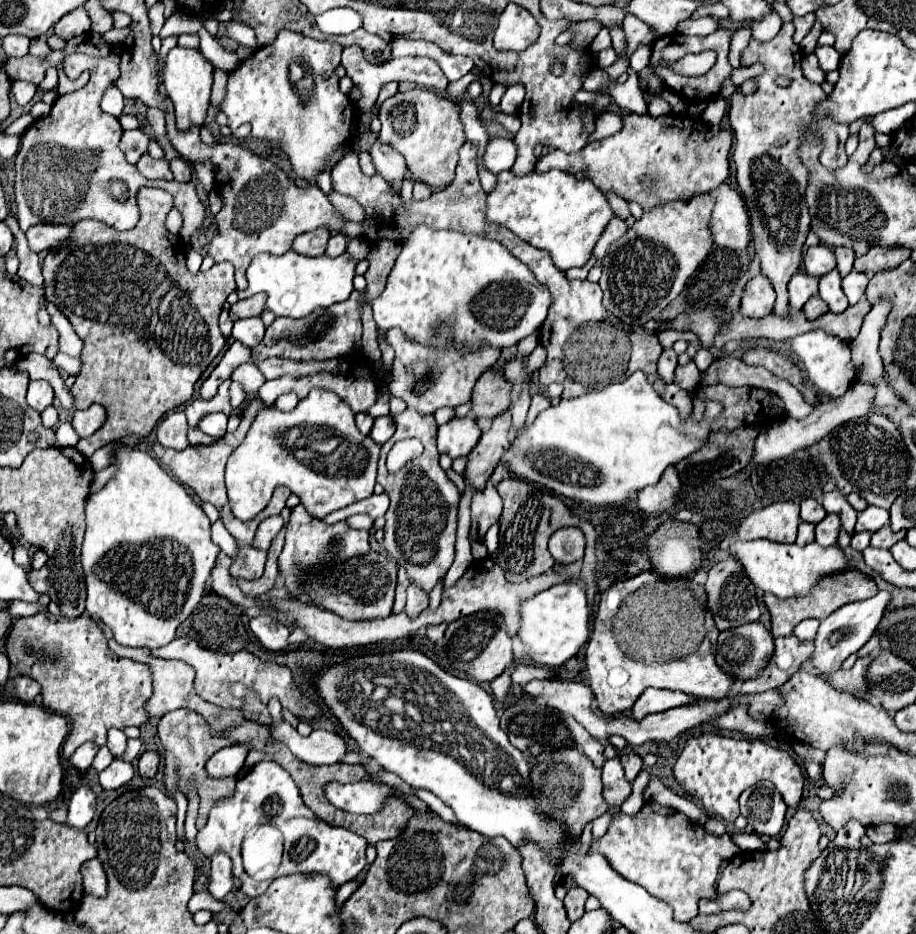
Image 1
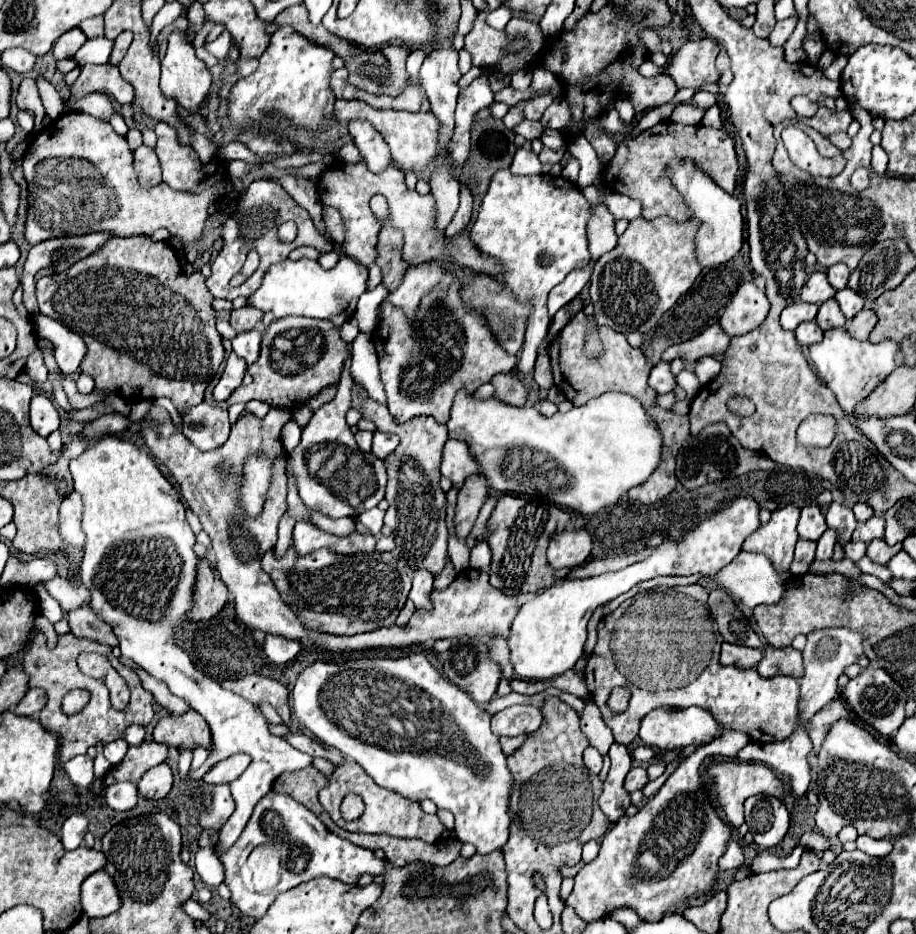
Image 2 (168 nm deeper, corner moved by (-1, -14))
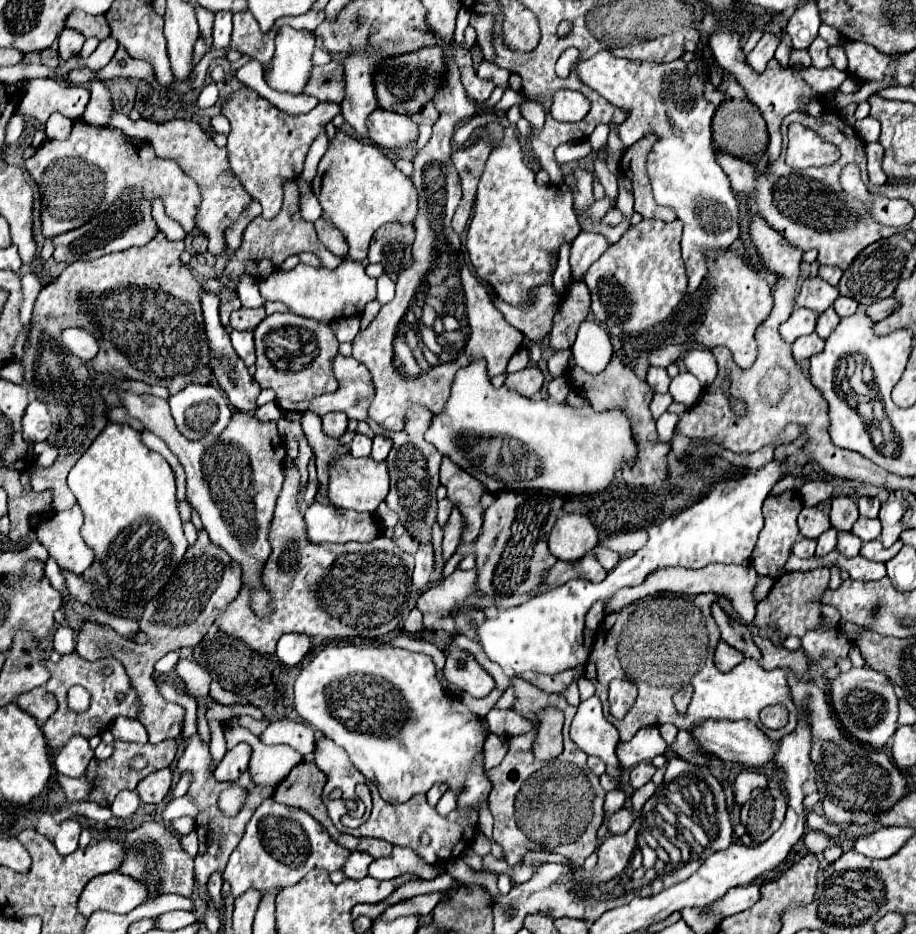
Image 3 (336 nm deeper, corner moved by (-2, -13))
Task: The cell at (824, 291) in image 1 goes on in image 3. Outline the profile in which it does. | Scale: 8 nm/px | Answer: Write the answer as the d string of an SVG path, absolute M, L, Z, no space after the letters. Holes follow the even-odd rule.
M829 307L827 311L823 311L819 317L817 317L817 327L815 327L815 333L817 335L821 335L823 339L827 339L829 335L831 335L831 331L837 327L837 323L839 323L841 319L839 319L839 315L835 313L835 309L833 307Z

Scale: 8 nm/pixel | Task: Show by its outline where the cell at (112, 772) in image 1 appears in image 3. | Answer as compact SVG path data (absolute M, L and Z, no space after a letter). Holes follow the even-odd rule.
M125 789L125 791L119 791L119 795L117 795L115 801L111 803L111 811L113 811L115 817L125 819L125 817L131 817L131 815L137 811L139 803L141 803L141 801L139 801L137 791Z

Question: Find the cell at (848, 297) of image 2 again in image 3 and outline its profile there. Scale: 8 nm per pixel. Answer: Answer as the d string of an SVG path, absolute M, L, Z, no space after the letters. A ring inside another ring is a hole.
M837 297L835 303L833 303L835 311L841 315L841 317L849 317L857 311L857 303L855 299L849 299L849 297Z

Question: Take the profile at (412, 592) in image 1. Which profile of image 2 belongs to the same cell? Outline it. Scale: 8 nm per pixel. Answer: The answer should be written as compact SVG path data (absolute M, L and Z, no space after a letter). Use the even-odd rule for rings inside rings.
M424 568L414 570L412 578L412 590L410 590L410 600L416 604L416 608L432 608L430 606L430 592L432 592L432 574L426 572Z

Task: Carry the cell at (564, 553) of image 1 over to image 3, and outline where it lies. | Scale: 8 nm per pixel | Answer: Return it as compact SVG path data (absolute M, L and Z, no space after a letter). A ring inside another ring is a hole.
M563 513L549 533L549 551L561 561L577 561L597 545L597 531L585 515Z

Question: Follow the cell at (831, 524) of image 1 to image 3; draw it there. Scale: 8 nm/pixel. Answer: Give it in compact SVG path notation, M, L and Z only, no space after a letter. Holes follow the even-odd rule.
M829 529L827 533L821 533L817 539L817 555L823 557L835 549L837 549L837 531Z

